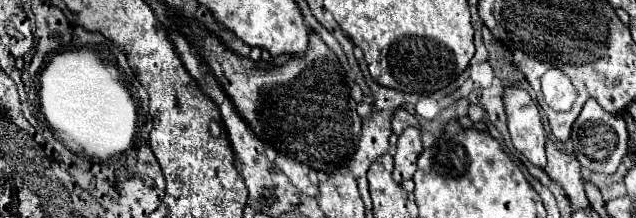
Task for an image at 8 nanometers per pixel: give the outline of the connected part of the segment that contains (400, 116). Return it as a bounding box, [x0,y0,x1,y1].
[391,107,417,135]

